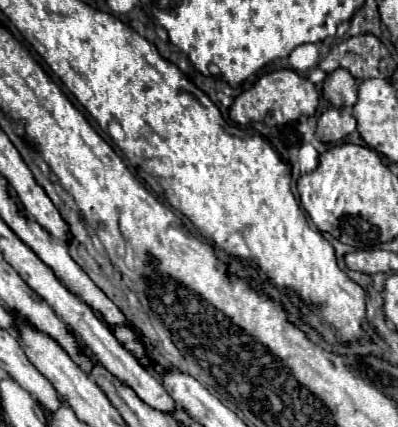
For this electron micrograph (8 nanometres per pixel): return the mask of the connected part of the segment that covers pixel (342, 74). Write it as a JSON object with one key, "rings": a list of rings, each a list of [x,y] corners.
{"rings":[[[335,69],[323,83],[323,97],[339,109],[351,109],[357,101],[357,81],[347,69]]]}

